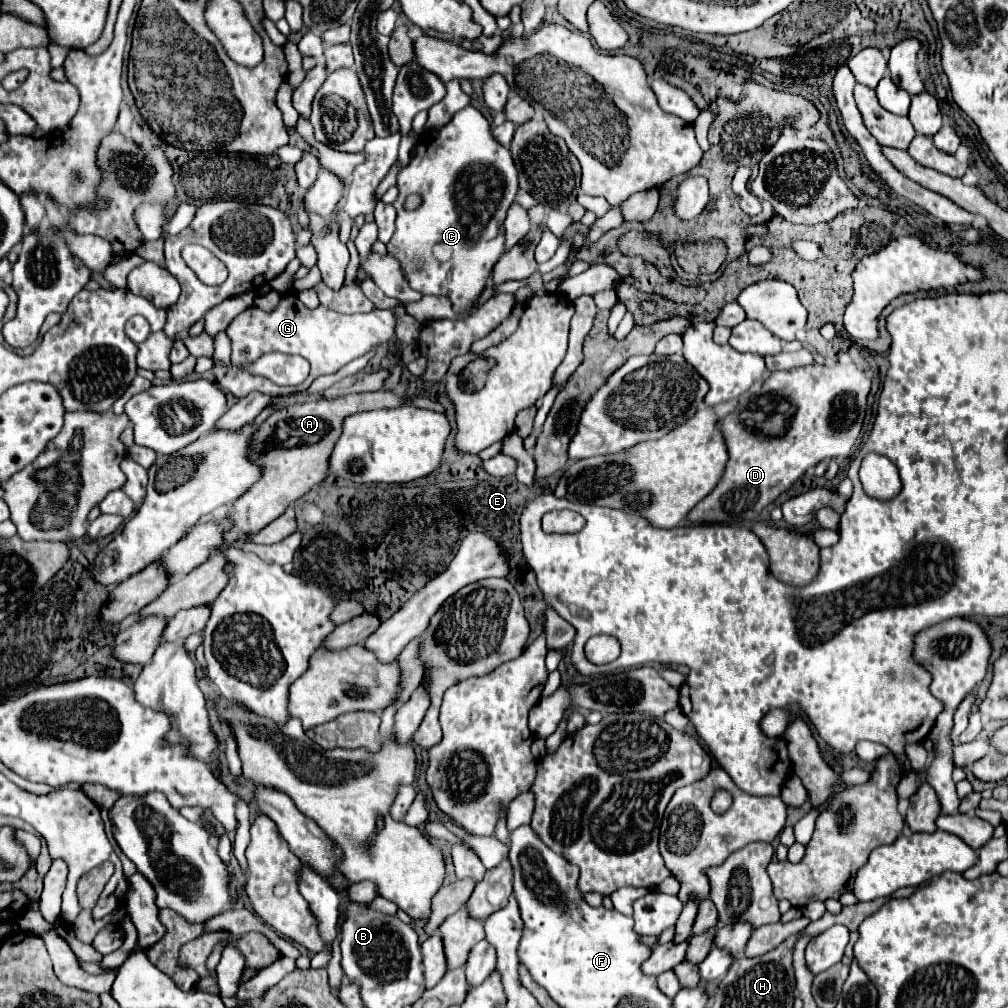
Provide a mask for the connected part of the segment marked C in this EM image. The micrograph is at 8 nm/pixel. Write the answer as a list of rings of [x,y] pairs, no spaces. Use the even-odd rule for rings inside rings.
[[[472,105],[460,109],[444,127],[420,135],[412,161],[398,175],[400,195],[394,203],[398,211],[396,233],[386,245],[388,253],[392,253],[400,261],[404,273],[408,273],[408,283],[412,283],[412,289],[420,291],[422,295],[446,295],[458,313],[476,303],[488,283],[492,267],[504,253],[502,223],[519,188],[519,173],[511,156],[510,149],[502,147],[492,137],[486,117]],[[410,193],[420,193],[422,197],[420,207],[412,211],[404,209],[404,201]]]

